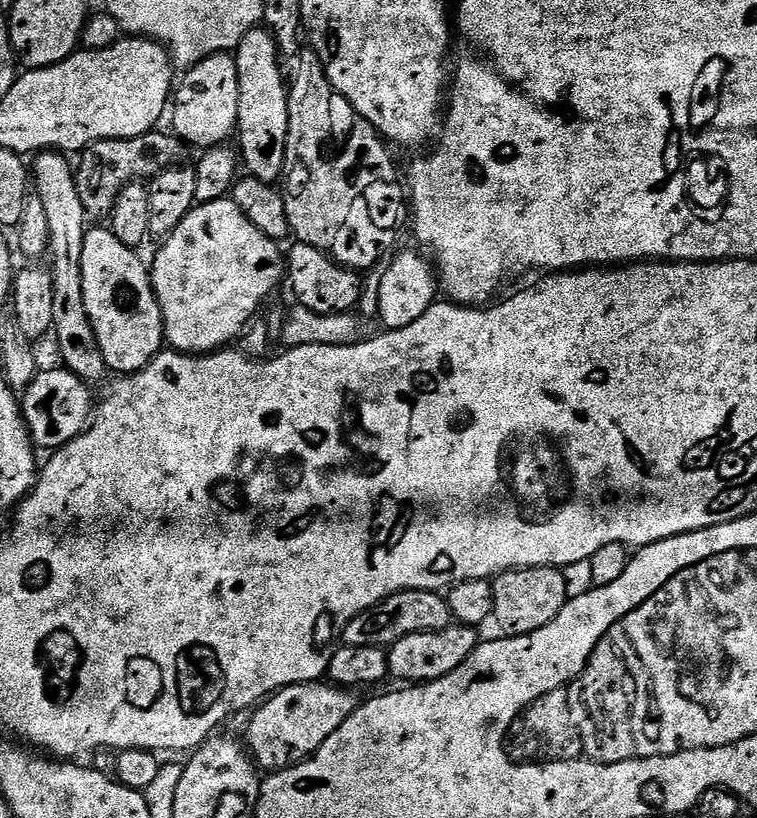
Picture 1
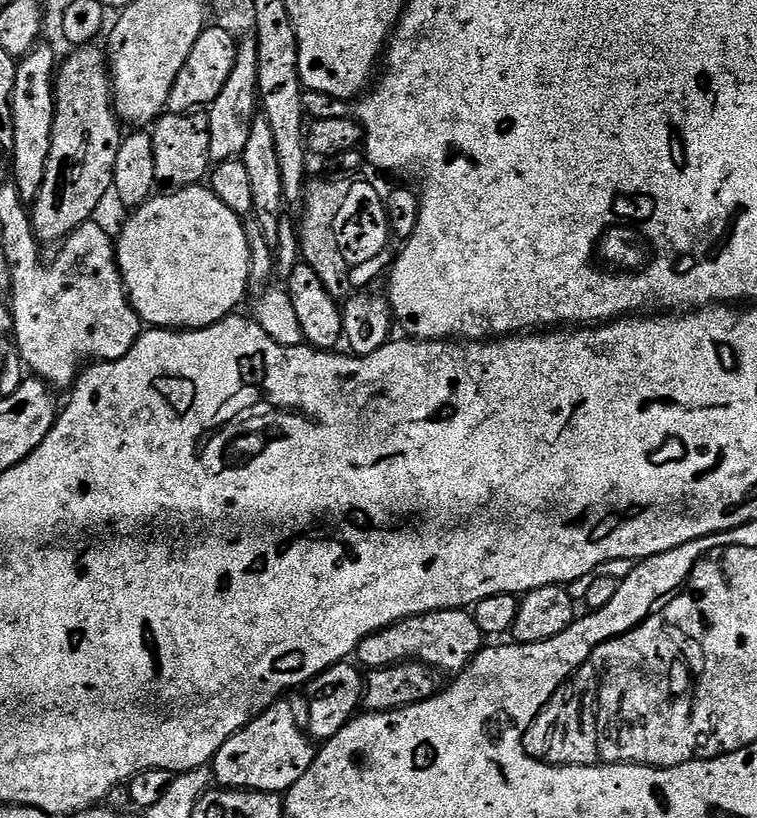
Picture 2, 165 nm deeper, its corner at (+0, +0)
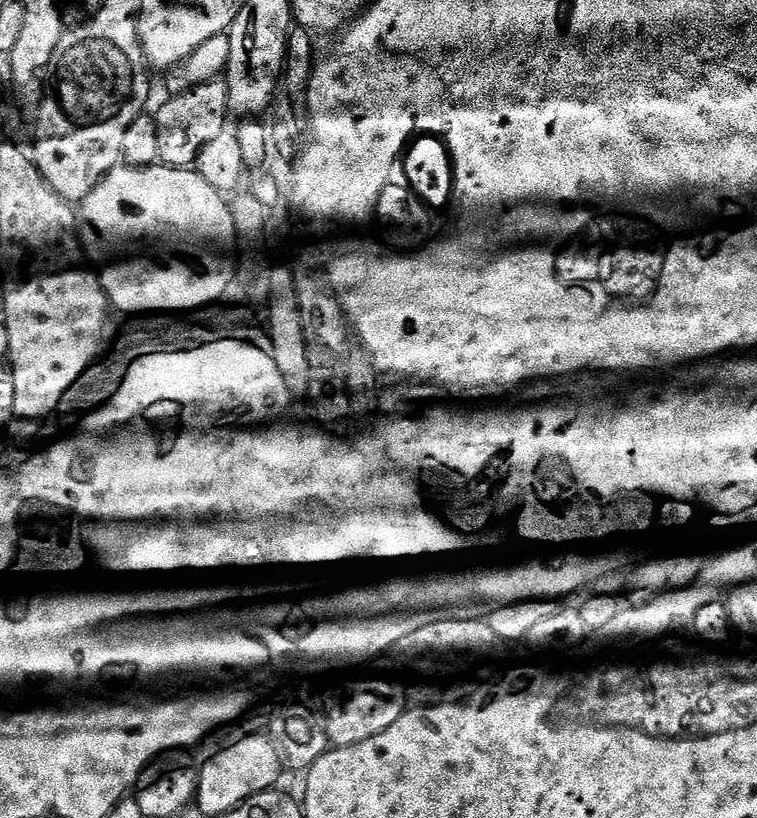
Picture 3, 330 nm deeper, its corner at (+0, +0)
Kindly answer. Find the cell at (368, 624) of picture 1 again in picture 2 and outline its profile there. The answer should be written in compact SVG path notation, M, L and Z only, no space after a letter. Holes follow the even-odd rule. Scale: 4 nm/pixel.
M451 608L441 612L427 612L399 620L389 628L371 632L354 653L359 667L364 670L393 668L395 664L419 662L441 673L459 674L485 647L486 637L478 630L478 622L471 611Z

